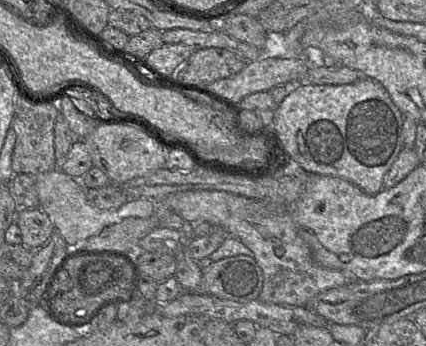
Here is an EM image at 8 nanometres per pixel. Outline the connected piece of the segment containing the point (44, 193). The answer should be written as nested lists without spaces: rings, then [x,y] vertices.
[[[59,168],[35,176],[35,184],[40,209],[48,215],[55,230],[61,234],[69,247],[74,246],[79,241],[98,235],[104,228],[120,223],[126,218],[145,219],[151,217],[157,211],[157,201],[147,197],[129,199],[118,209],[99,210],[89,203],[86,188],[80,179],[67,175]]]

